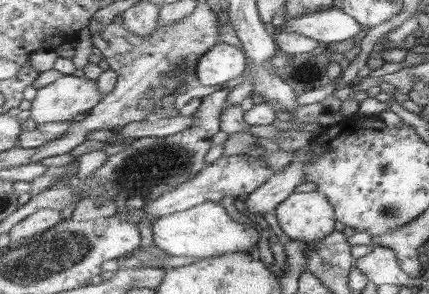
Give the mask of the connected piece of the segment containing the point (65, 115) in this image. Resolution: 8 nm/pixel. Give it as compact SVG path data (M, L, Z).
M83 74L62 75L39 88L30 108L30 117L39 124L71 121L78 114L93 111L104 96L95 79Z

